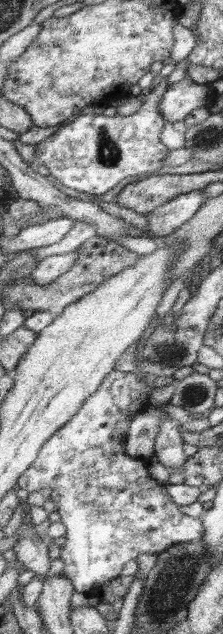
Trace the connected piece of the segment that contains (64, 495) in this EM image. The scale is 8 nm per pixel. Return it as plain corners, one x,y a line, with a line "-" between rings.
119,370
109,373
100,389
82,404
77,416
42,446
33,466
21,477
20,488
28,494
46,488
52,490
48,501
56,504
60,521
66,526
66,542
59,558
64,562
64,578
70,581
76,593
99,596
101,587
116,580
124,565
138,555
160,554
174,543
198,541
204,535
202,520
190,517
173,502
162,485
148,473
142,459
124,453
124,441
134,418
128,411
137,403
134,414
142,412
149,406
148,399
154,390
151,378
143,381
137,373

